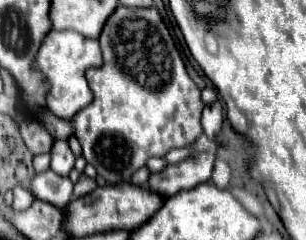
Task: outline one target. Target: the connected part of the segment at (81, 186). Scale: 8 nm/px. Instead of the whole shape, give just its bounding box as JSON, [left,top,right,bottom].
[73,173,97,197]

